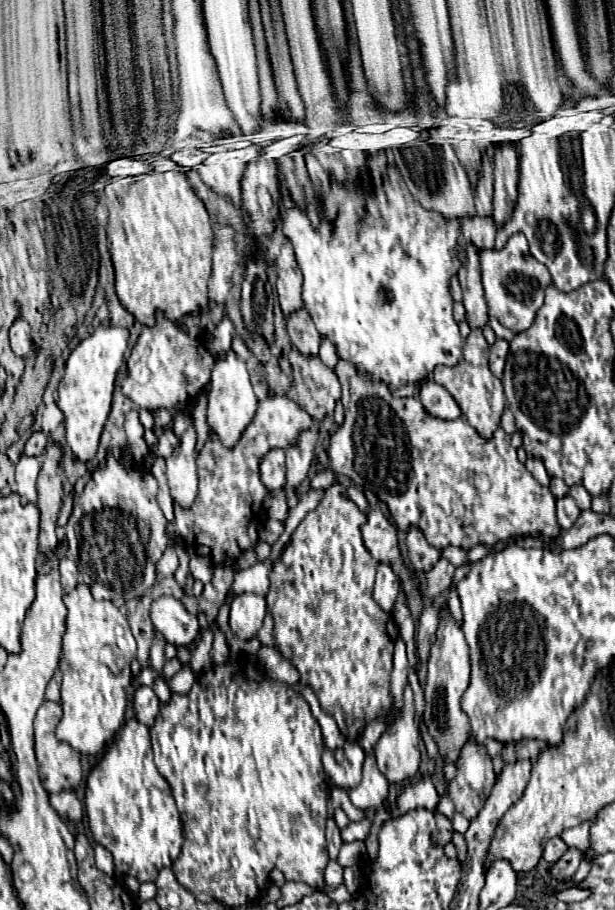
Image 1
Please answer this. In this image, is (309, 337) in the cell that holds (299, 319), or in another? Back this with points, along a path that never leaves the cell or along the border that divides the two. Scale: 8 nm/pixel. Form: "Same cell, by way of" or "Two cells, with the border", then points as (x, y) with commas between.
Same cell, by way of (306, 329)

